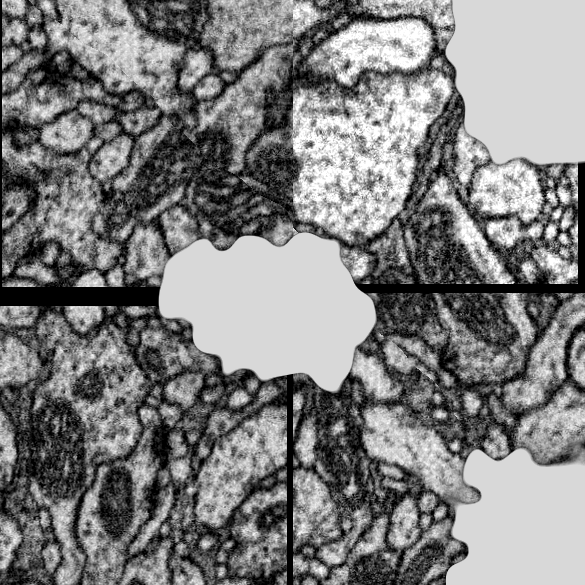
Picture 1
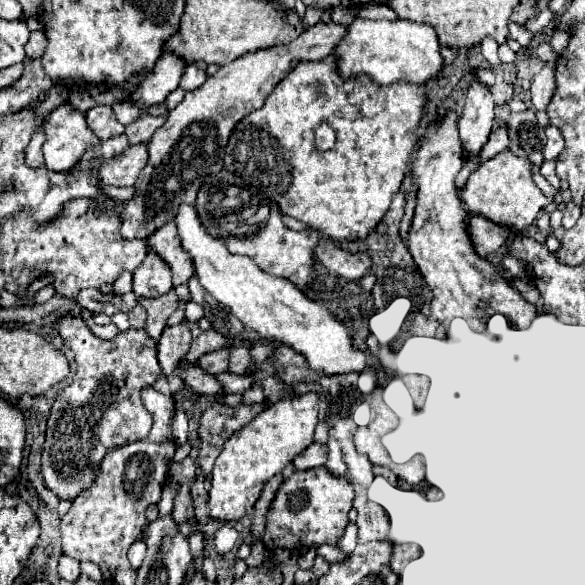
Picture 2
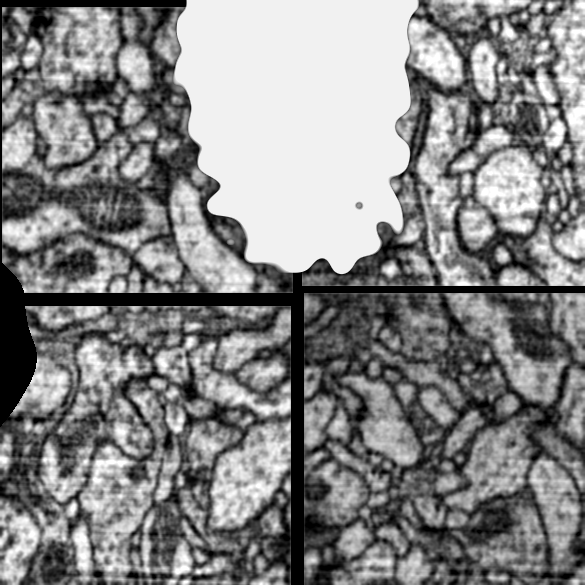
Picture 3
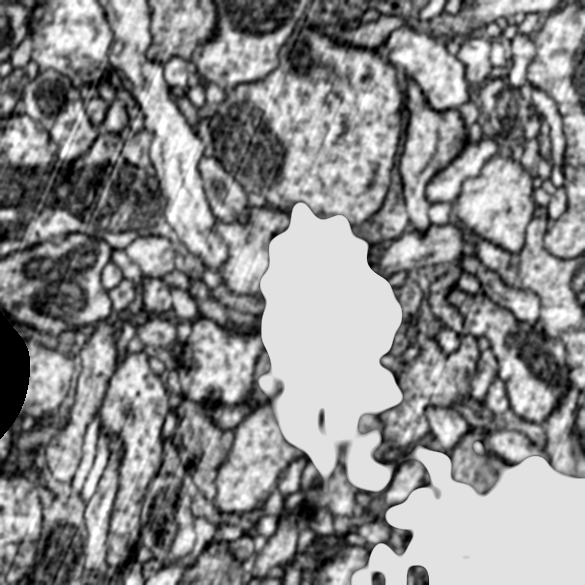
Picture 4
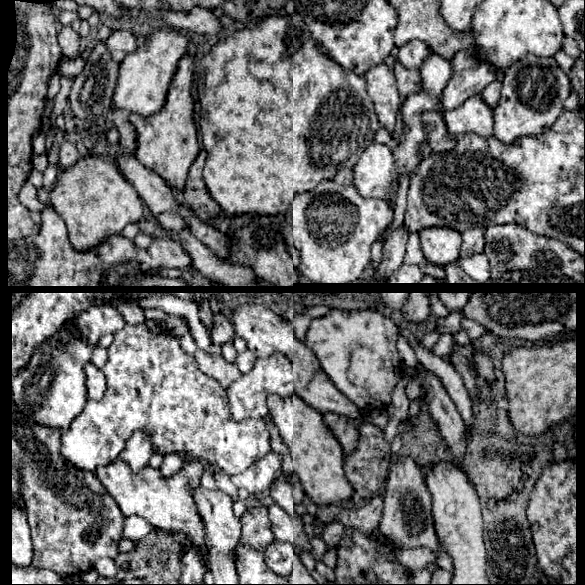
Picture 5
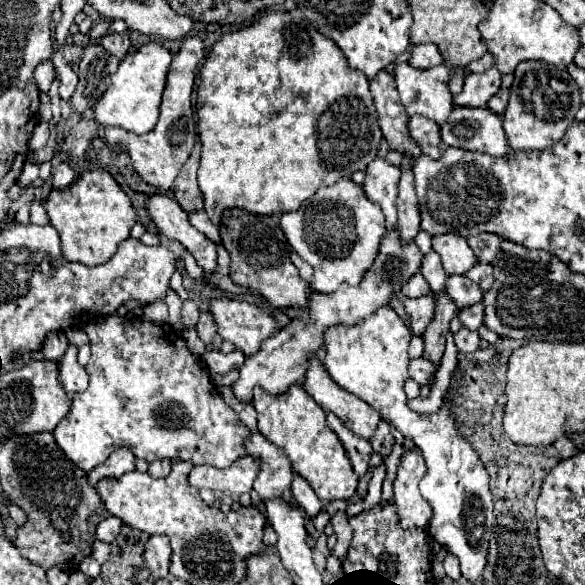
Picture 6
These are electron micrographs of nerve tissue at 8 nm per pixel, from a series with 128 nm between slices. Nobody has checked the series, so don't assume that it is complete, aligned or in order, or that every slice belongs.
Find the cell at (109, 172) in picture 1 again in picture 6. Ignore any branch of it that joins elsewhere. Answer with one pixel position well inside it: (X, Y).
(427, 135)

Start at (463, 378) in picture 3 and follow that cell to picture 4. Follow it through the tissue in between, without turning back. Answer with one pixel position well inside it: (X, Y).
(487, 368)

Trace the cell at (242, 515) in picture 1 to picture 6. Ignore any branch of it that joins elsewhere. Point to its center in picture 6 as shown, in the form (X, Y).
(239, 478)

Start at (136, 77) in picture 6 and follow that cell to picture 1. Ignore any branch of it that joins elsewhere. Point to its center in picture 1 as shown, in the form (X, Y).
(405, 46)

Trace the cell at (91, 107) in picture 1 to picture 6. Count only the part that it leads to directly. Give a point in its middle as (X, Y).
(498, 103)

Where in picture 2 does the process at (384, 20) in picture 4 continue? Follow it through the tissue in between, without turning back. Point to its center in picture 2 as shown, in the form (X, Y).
(185, 151)

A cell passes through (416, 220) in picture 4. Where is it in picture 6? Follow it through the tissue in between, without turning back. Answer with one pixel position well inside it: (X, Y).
(158, 157)

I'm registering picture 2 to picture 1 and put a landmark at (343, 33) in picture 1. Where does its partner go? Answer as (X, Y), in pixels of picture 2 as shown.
(342, 32)

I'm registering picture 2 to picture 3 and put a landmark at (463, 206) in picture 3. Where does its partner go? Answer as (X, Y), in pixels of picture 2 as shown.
(454, 213)

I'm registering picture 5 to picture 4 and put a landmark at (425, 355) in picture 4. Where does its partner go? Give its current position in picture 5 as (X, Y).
(171, 353)

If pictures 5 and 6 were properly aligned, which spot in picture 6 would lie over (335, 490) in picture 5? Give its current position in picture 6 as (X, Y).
(345, 491)

